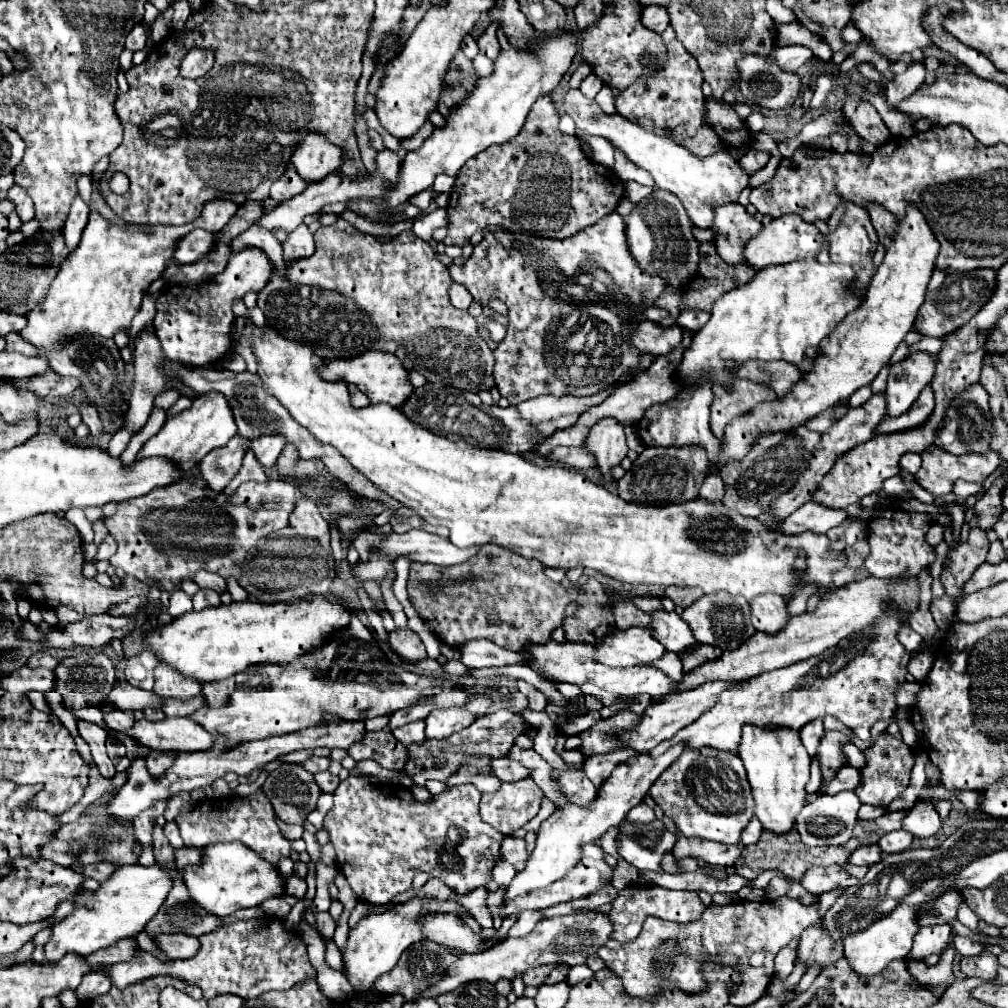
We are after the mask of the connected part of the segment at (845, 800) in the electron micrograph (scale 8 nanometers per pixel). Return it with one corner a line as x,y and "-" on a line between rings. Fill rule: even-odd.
854,791
836,793
836,795
820,795
814,803
808,803
796,819
796,829
802,837
802,843
808,847
814,845
844,845
852,837
852,829
858,821
860,801

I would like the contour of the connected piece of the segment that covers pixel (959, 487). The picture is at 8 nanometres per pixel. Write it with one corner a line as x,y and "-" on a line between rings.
959,479
956,481
953,492
961,499
965,500
973,494
977,494
983,489
983,483
966,482

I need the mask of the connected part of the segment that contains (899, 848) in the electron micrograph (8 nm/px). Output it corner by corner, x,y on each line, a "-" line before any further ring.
898,829
898,831
892,831
892,833
886,833
880,841
878,841
878,847
882,849
882,853
902,853
906,849
912,847
912,835

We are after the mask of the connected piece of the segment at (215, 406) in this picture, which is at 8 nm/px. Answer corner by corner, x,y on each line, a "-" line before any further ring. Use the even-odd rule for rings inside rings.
222,393
200,395
198,399
192,401
190,409
168,419
164,427
144,443
144,447
136,455
136,461
148,459
148,457
168,457
176,461
178,469
192,471
206,453
226,445
226,441
230,441
230,437
234,435
236,435
236,423
226,397
222,397

